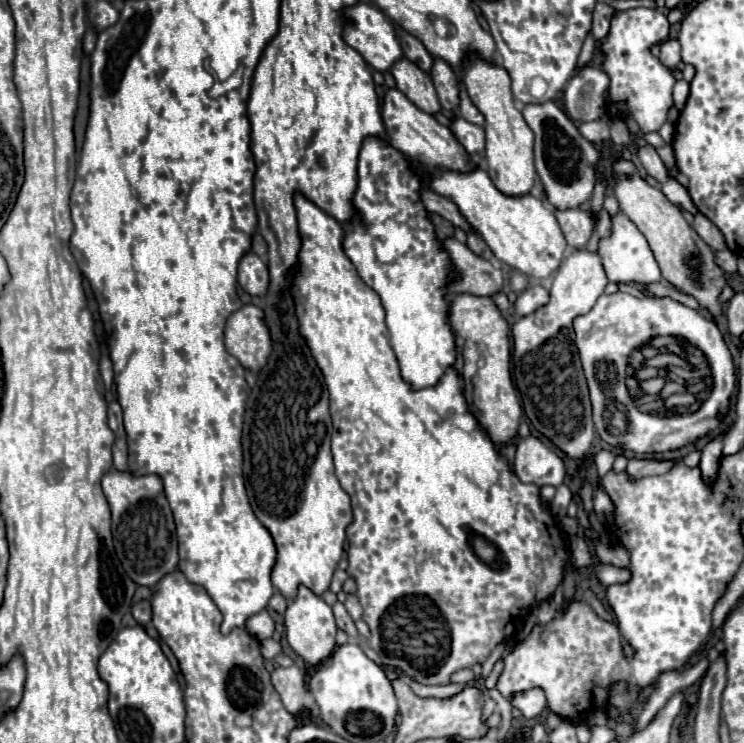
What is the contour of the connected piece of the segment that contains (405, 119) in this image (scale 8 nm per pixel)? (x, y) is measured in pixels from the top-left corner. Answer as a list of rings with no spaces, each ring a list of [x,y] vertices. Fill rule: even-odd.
[[[390,88],[384,94],[382,120],[386,126],[388,144],[400,150],[404,156],[418,160],[430,168],[446,168],[446,170],[470,170],[472,168],[470,156],[466,156],[466,150],[454,140],[452,132],[446,126],[438,124],[438,120],[432,114],[420,110],[414,102],[410,102],[406,94],[402,94],[400,90]]]

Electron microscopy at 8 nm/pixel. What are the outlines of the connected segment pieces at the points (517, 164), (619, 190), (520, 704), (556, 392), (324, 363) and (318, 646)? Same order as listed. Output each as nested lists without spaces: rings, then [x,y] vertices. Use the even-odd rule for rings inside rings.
[[[468,54],[462,60],[462,82],[472,104],[486,118],[486,170],[496,188],[508,196],[528,194],[536,184],[534,168],[534,132],[530,132],[522,112],[514,106],[510,90],[510,74],[506,68],[486,62],[478,54]]]
[[[616,160],[614,172],[618,174],[614,194],[618,198],[620,210],[638,226],[638,230],[646,236],[654,258],[662,270],[662,278],[670,284],[674,284],[684,294],[690,294],[698,300],[700,308],[706,310],[710,316],[722,314],[722,302],[720,292],[726,286],[724,272],[714,264],[714,250],[690,228],[690,224],[684,220],[682,212],[672,206],[666,196],[658,190],[648,186],[640,176],[632,162]],[[626,174],[632,174],[632,178],[626,178]]]
[[[542,688],[520,692],[512,698],[512,706],[518,708],[524,714],[524,718],[536,718],[546,708],[546,694],[542,692]]]
[[[572,250],[556,272],[550,302],[532,314],[518,318],[512,326],[514,380],[524,412],[540,434],[550,438],[572,458],[582,458],[594,440],[588,386],[574,344],[572,322],[576,316],[590,312],[606,284],[608,278],[600,256],[588,250]]]
[[[296,194],[294,206],[298,212],[302,250],[300,250],[300,268],[292,280],[292,294],[296,300],[300,332],[306,338],[312,350],[312,356],[316,358],[324,374],[324,380],[330,392],[330,414],[334,422],[334,432],[332,432],[334,466],[336,466],[336,476],[338,476],[340,486],[352,498],[352,512],[354,512],[354,522],[346,528],[348,544],[352,544],[348,550],[346,572],[350,578],[356,580],[356,586],[358,586],[356,598],[360,600],[360,606],[364,608],[362,620],[370,626],[368,644],[376,650],[380,666],[391,666],[403,670],[404,675],[400,678],[405,683],[416,681],[430,686],[447,685],[454,672],[472,668],[474,664],[484,664],[488,660],[492,650],[506,640],[504,628],[506,624],[510,624],[510,620],[514,620],[516,610],[524,618],[526,610],[530,610],[534,604],[550,600],[554,596],[556,588],[560,586],[564,578],[564,568],[568,566],[568,544],[566,544],[566,538],[558,530],[558,522],[554,514],[550,512],[550,508],[542,504],[540,488],[536,484],[524,484],[518,480],[518,476],[514,476],[514,470],[508,464],[508,460],[502,456],[498,446],[486,436],[486,430],[482,430],[478,420],[474,420],[474,414],[468,410],[468,404],[466,404],[464,380],[456,372],[456,368],[448,368],[444,376],[438,380],[438,384],[422,388],[422,390],[414,390],[400,376],[398,360],[390,346],[388,328],[384,322],[384,306],[380,302],[380,296],[362,282],[352,260],[344,254],[342,240],[346,234],[342,226],[332,216],[324,214],[318,206],[314,206],[310,200],[306,200],[302,194]]]
[[[298,586],[296,596],[288,600],[288,608],[284,612],[284,626],[286,626],[288,644],[310,666],[324,662],[336,648],[336,622],[334,622],[332,608],[306,586]]]

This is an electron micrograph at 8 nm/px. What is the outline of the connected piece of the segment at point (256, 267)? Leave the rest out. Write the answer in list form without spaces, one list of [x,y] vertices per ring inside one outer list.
[[[248,252],[240,260],[240,266],[238,266],[238,284],[250,296],[264,296],[264,292],[266,292],[266,288],[268,288],[268,266],[254,252]]]

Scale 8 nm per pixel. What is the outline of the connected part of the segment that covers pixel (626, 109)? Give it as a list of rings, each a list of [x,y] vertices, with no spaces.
[[[630,8],[616,12],[610,22],[610,32],[604,38],[602,50],[602,70],[610,78],[608,86],[608,114],[632,116],[644,134],[658,132],[666,122],[668,110],[672,106],[672,86],[676,82],[672,70],[668,70],[654,54],[652,46],[668,38],[668,18],[650,8]]]

